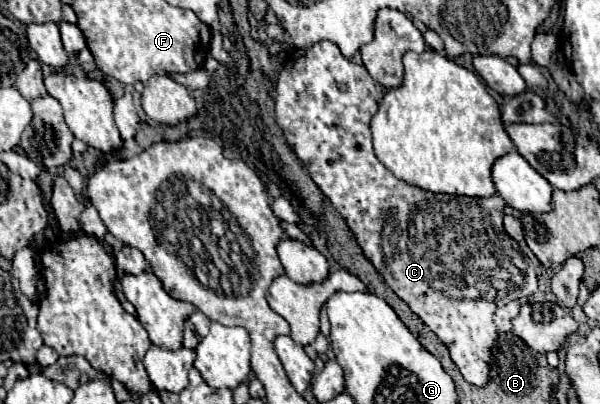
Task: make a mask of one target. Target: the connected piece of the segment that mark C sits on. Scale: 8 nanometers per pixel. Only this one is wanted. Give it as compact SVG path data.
M319 41L309 49L293 49L281 69L275 90L276 122L283 129L287 143L305 163L319 189L347 221L373 267L447 345L461 375L469 383L485 387L489 381L491 349L497 341L493 323L495 311L509 301L537 293L537 277L529 257L521 253L517 241L503 229L505 201L499 195L479 199L429 193L395 179L373 153L369 121L379 105L375 81L363 65L345 59L331 41Z

